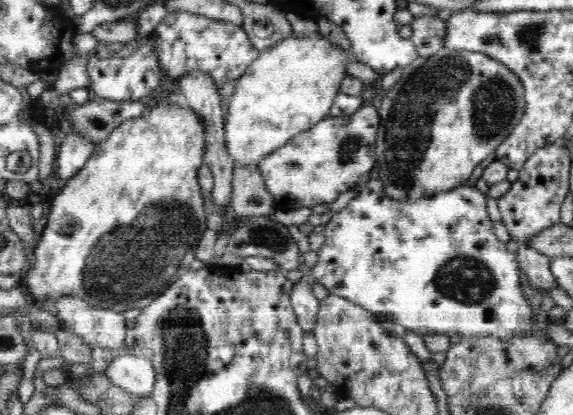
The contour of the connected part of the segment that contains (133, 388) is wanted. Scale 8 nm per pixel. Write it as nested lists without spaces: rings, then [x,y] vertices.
[[[121,351],[104,371],[117,387],[127,390],[135,399],[151,396],[156,373],[149,359]]]

